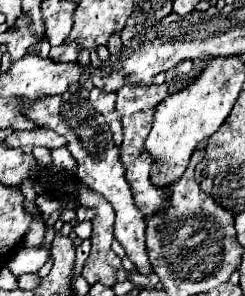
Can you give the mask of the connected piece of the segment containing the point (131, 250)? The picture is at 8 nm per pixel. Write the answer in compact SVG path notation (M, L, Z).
M62 93L52 97L38 97L30 105L18 105L18 109L36 125L36 127L48 127L62 137L68 139L66 149L76 159L76 177L84 181L90 189L104 195L116 213L114 221L114 237L124 247L128 259L138 267L138 273L152 273L148 255L146 255L146 243L144 243L144 217L134 207L132 191L124 179L124 169L120 163L120 147L112 139L112 131L108 129L104 117L96 113L88 99L82 99L78 93Z

